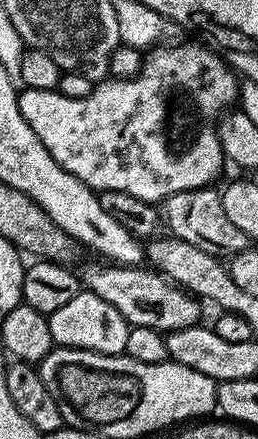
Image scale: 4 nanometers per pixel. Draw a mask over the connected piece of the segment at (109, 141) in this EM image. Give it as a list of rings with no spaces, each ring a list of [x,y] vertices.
[[[203,41],[183,42],[152,47],[143,55],[140,69],[131,78],[101,80],[85,98],[71,98],[60,94],[59,89],[21,89],[18,108],[53,160],[92,190],[117,190],[138,196],[138,200],[160,204],[171,194],[207,187],[215,183],[212,181],[226,166],[214,120],[231,107],[228,106],[231,102],[233,105],[237,101],[238,74],[211,45]]]

